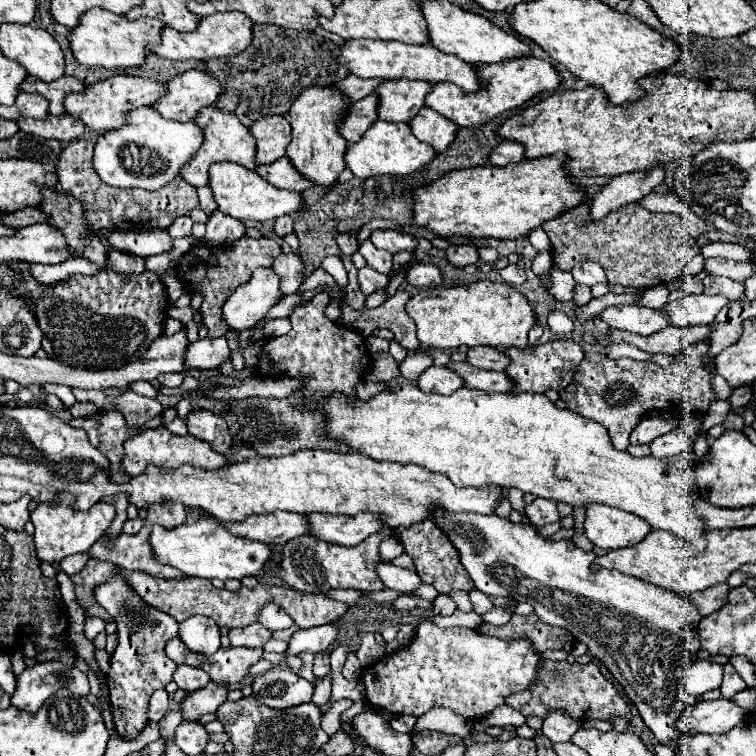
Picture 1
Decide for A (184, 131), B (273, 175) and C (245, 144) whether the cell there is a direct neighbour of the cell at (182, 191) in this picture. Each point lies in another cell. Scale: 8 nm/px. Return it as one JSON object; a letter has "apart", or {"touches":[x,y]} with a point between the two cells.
{"A":{"touches":[123,187]},"B":"apart","C":{"touches":[187,182]}}

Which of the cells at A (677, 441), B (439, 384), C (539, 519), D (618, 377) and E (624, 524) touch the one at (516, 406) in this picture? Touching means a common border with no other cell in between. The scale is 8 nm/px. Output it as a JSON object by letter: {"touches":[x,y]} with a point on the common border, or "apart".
{"A":{"touches":[657,457]},"B":{"touches":[437,392]},"C":{"touches":[546,498]},"D":{"touches":[601,424]},"E":{"touches":[622,510]}}

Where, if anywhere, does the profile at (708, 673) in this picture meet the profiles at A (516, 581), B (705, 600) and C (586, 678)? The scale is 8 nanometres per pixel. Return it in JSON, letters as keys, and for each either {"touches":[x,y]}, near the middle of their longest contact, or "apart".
{"A":{"touches":[691,695]},"B":"apart","C":"apart"}

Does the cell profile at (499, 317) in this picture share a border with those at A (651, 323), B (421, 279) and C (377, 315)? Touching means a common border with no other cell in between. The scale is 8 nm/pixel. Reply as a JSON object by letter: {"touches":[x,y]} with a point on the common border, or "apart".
{"A":"apart","B":{"touches":[429,287]},"C":{"touches":[412,321]}}

